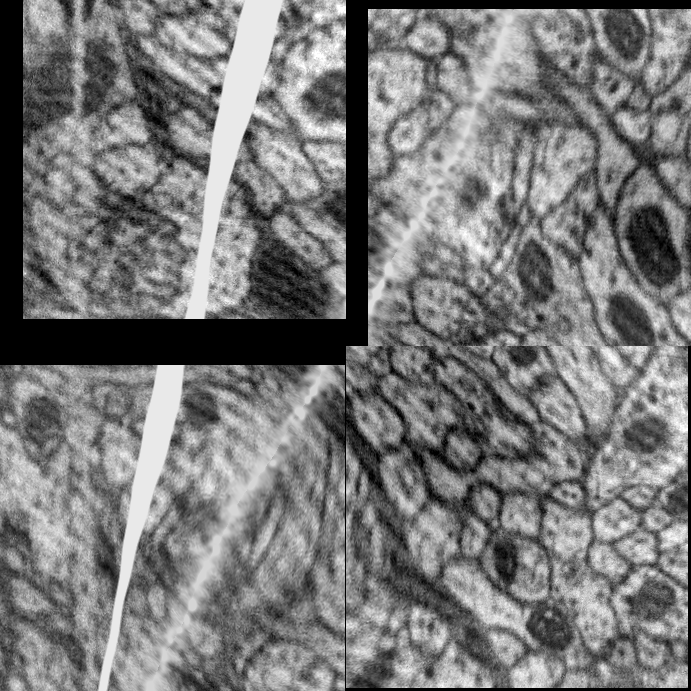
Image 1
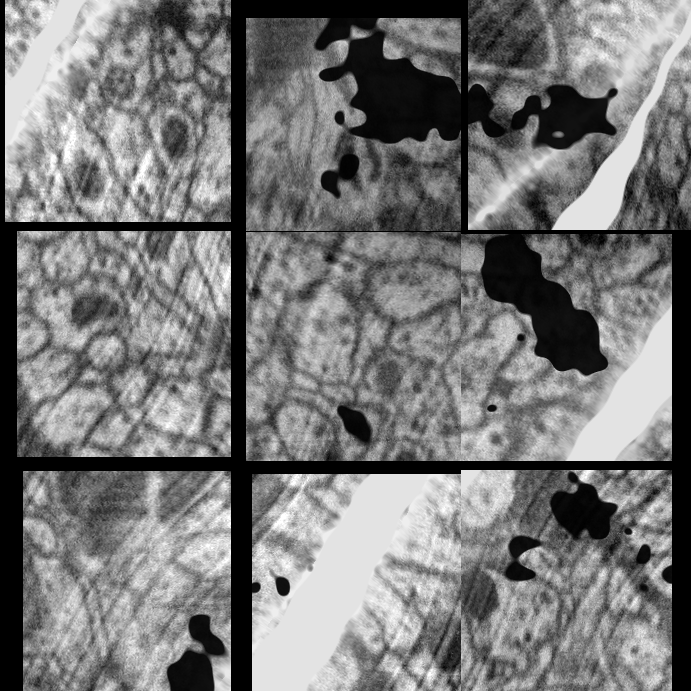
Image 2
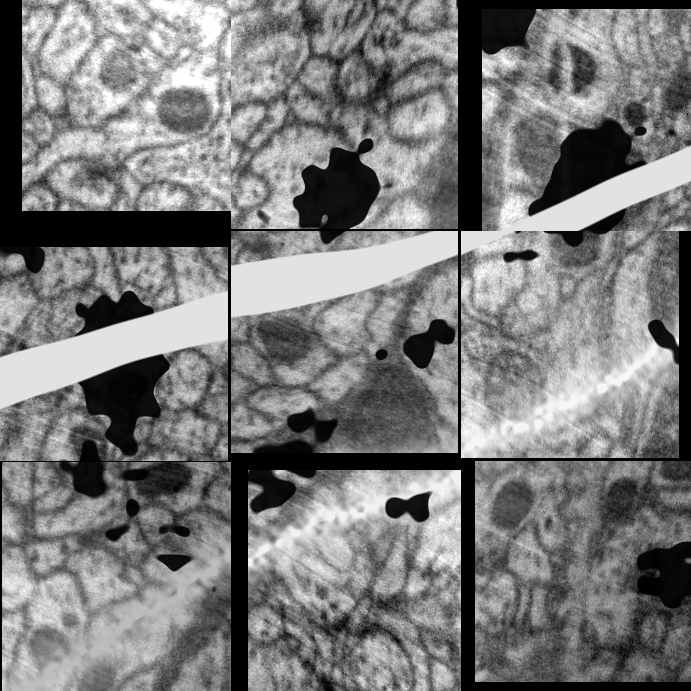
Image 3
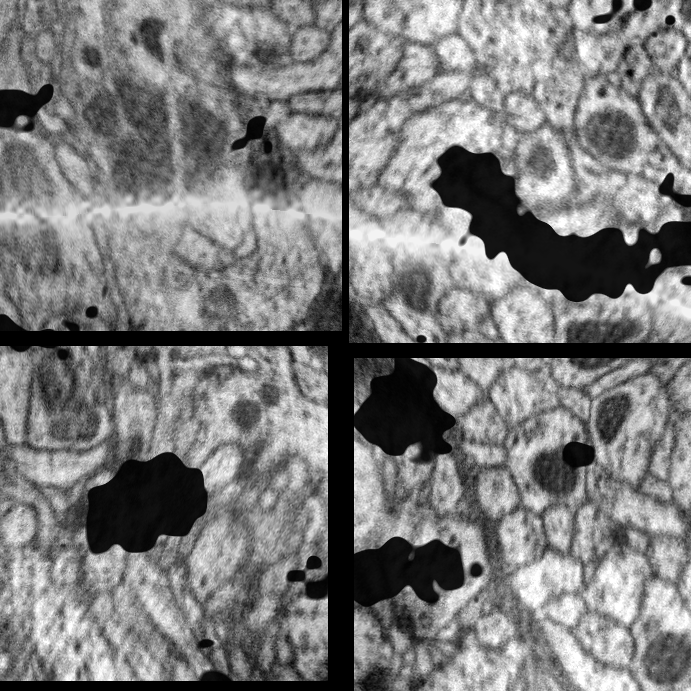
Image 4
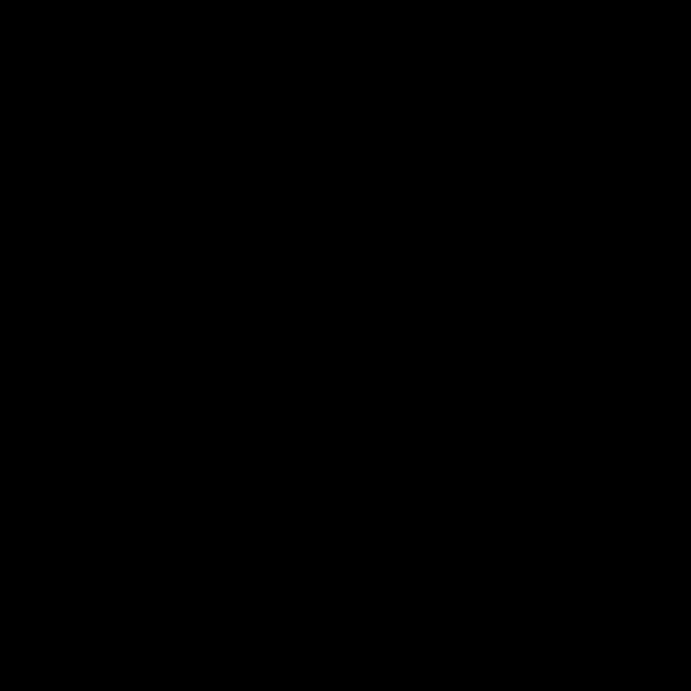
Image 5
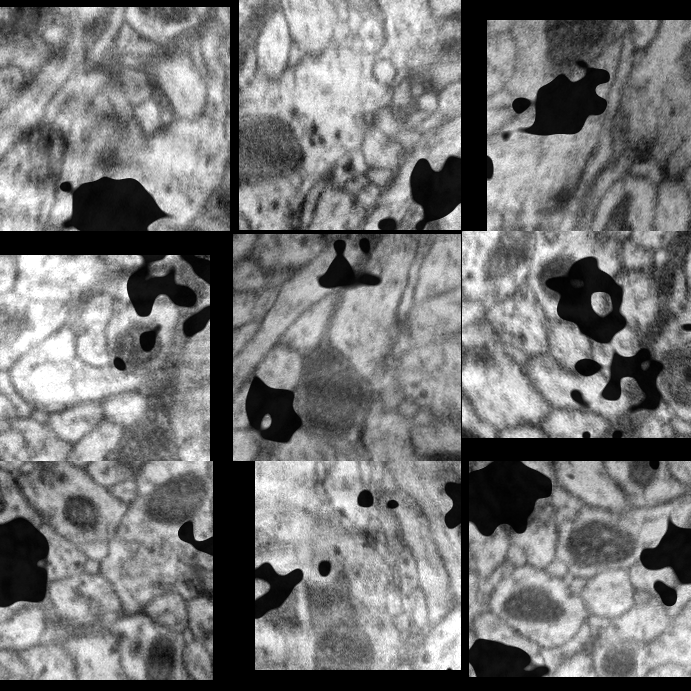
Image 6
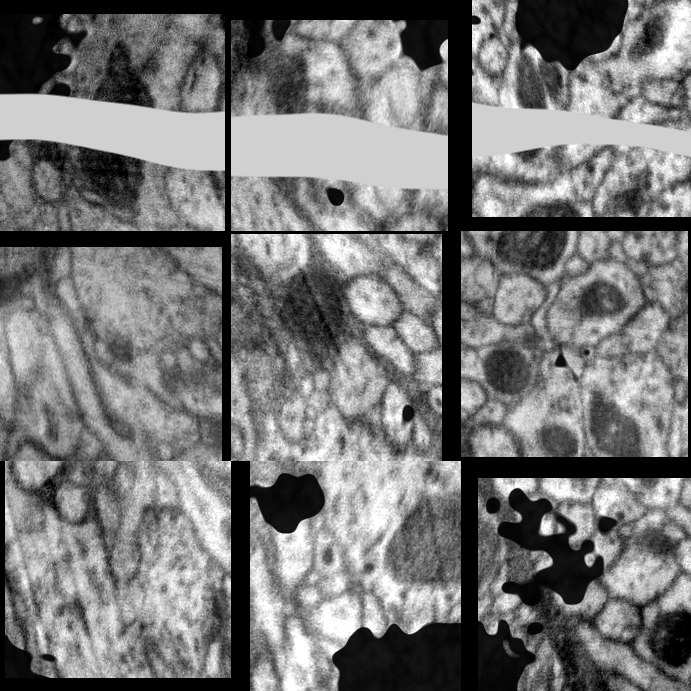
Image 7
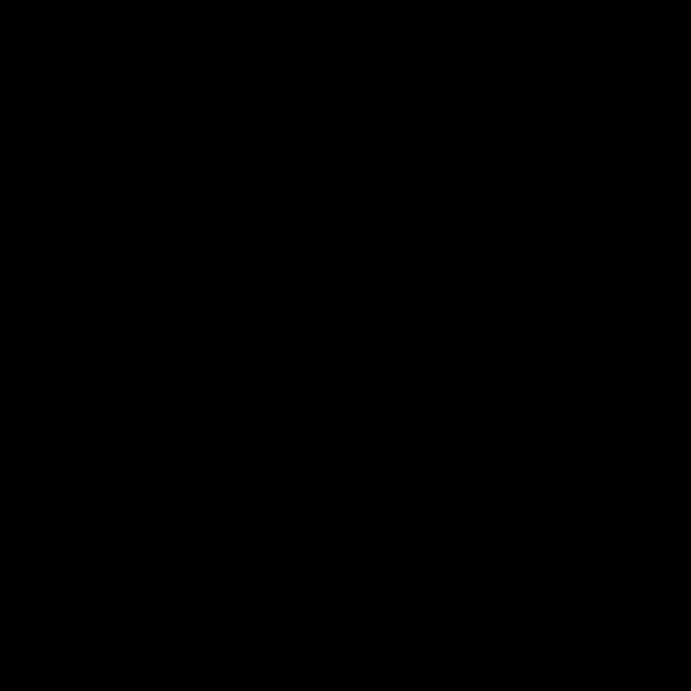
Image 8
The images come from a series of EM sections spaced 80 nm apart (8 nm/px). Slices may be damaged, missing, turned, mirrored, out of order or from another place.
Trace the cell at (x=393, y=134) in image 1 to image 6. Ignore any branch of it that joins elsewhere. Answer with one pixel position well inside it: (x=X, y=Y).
(x=682, y=465)

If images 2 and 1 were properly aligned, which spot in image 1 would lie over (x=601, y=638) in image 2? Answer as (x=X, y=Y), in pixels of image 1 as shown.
(x=312, y=548)

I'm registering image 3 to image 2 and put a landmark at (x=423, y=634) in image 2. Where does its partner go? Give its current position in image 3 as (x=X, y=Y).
(x=327, y=329)

